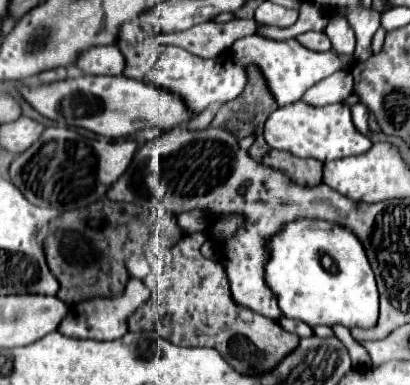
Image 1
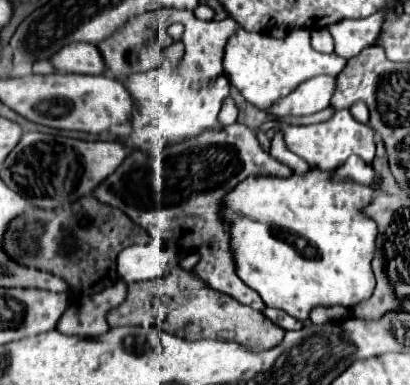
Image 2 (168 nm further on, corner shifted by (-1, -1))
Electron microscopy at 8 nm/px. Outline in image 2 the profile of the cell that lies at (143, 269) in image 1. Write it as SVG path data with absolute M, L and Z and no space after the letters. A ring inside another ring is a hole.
M131 245L117 257L117 271L125 283L151 281L165 273L173 257L171 249L161 249L153 245Z

